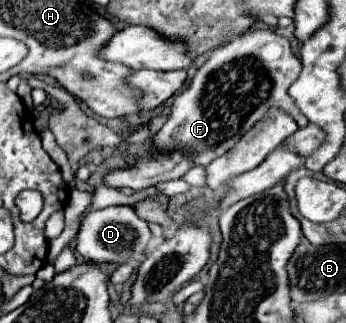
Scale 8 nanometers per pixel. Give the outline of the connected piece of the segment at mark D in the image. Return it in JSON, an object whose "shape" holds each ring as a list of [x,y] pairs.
{"shape":[[[111,206],[91,210],[83,218],[75,240],[75,252],[93,264],[123,264],[129,262],[133,256],[143,256],[147,252],[149,240],[151,240],[149,224],[135,214],[133,206]]]}

